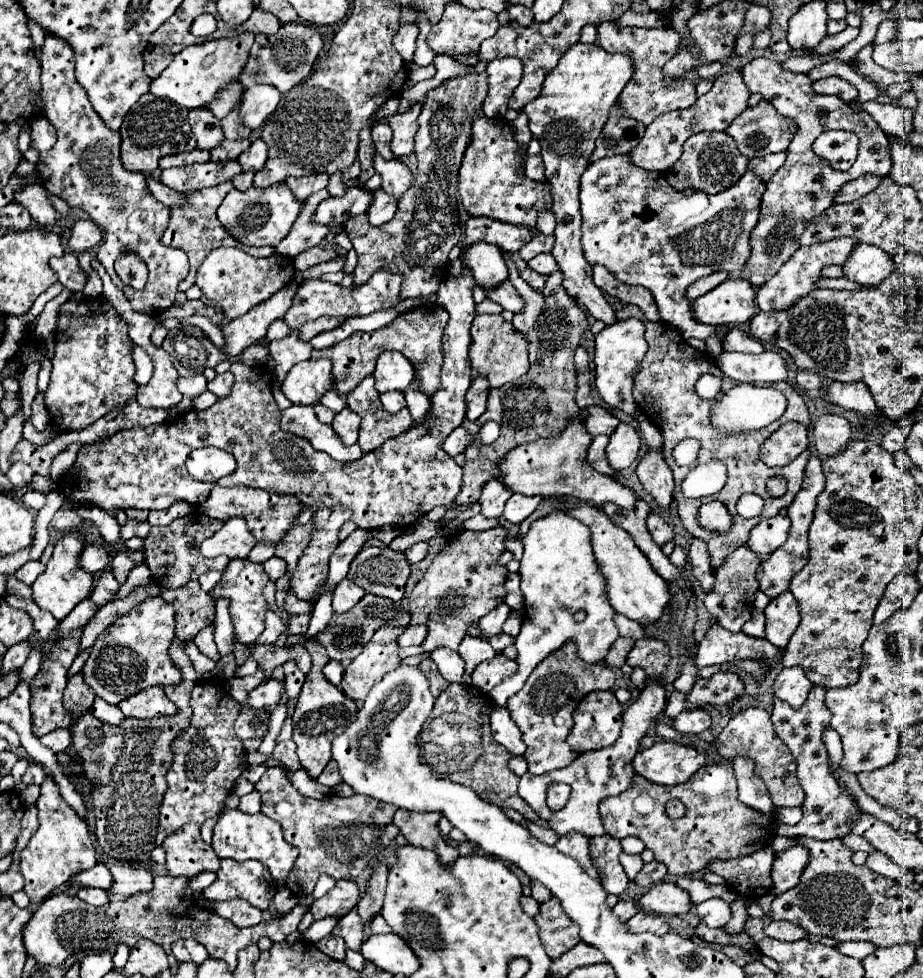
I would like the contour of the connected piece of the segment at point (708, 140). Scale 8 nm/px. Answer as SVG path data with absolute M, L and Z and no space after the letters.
M698 132L690 136L684 142L684 152L680 160L666 172L666 180L676 188L694 188L694 190L708 190L708 194L718 194L722 190L728 190L734 186L746 172L748 158L744 158L736 142L726 134L726 132Z

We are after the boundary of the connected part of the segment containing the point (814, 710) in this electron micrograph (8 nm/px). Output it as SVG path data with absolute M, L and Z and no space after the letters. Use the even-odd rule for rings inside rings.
M814 686L808 694L808 700L800 710L792 710L788 702L780 702L780 698L774 696L774 708L772 708L772 724L776 734L782 738L782 742L790 748L796 764L798 764L798 780L806 792L806 802L802 806L804 818L792 826L792 828L782 828L782 824L774 824L774 834L778 836L808 836L808 838L820 838L820 840L830 840L830 838L840 838L850 832L848 818L852 818L858 808L852 802L852 798L842 796L840 788L830 772L828 766L828 752L822 740L824 730L830 726L830 710L824 706L824 696L826 690L820 686Z

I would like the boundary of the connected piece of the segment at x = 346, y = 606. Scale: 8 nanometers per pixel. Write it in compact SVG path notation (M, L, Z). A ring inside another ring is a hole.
M342 580L336 588L334 588L334 594L332 594L332 606L334 606L334 612L348 612L352 606L358 604L358 600L364 596L366 592L356 586L354 582L350 580Z

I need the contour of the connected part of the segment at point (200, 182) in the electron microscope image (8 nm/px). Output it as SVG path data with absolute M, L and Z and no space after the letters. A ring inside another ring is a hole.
M204 162L204 164L162 170L160 182L178 192L192 192L192 190L202 190L202 188L210 188L210 186L228 182L234 176L238 176L240 172L242 172L242 168L238 162L228 162L228 166Z

